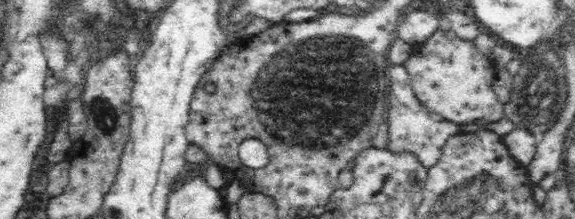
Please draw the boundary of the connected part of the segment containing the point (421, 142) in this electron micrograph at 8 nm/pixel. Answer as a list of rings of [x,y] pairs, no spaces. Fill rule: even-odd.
[[[387,62],[385,75],[388,83],[388,137],[385,148],[400,152],[409,150],[417,154],[417,158],[429,169],[442,154],[444,143],[455,134],[461,134],[458,123],[431,111],[416,98],[411,85],[411,76],[404,64]]]

